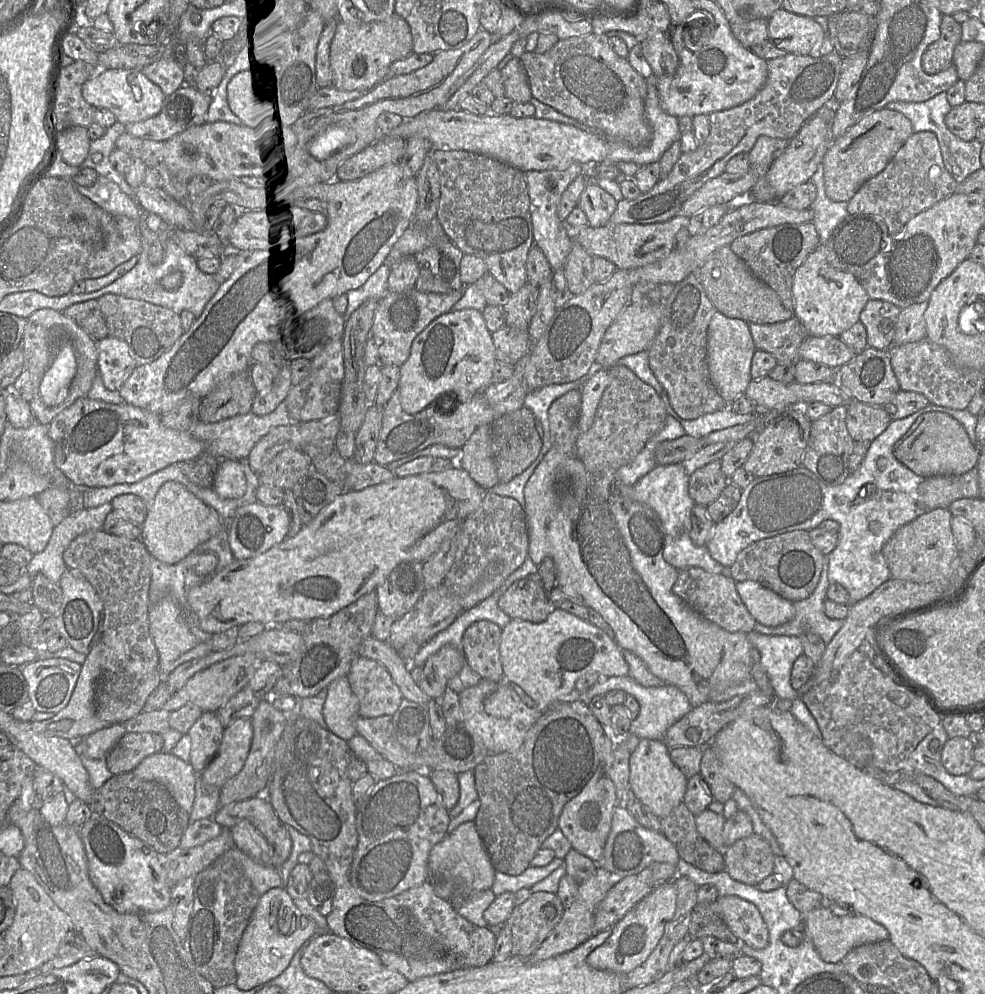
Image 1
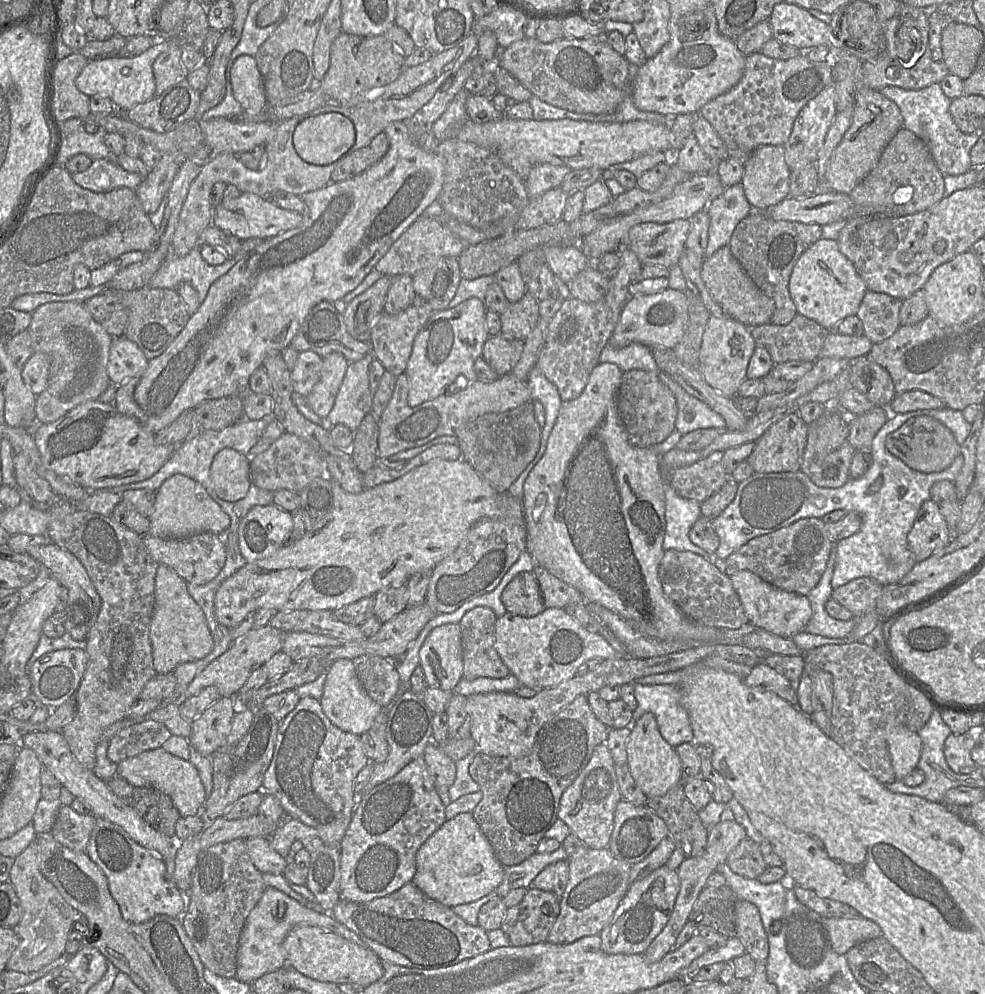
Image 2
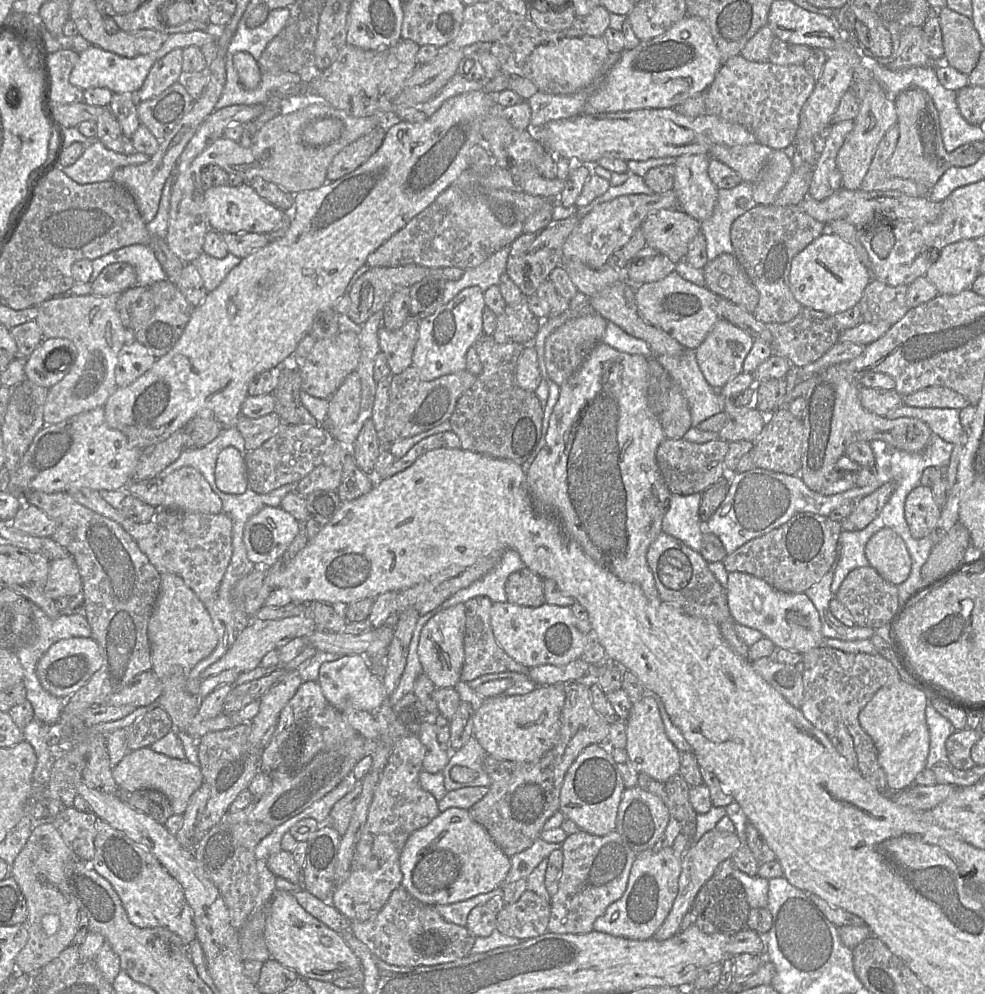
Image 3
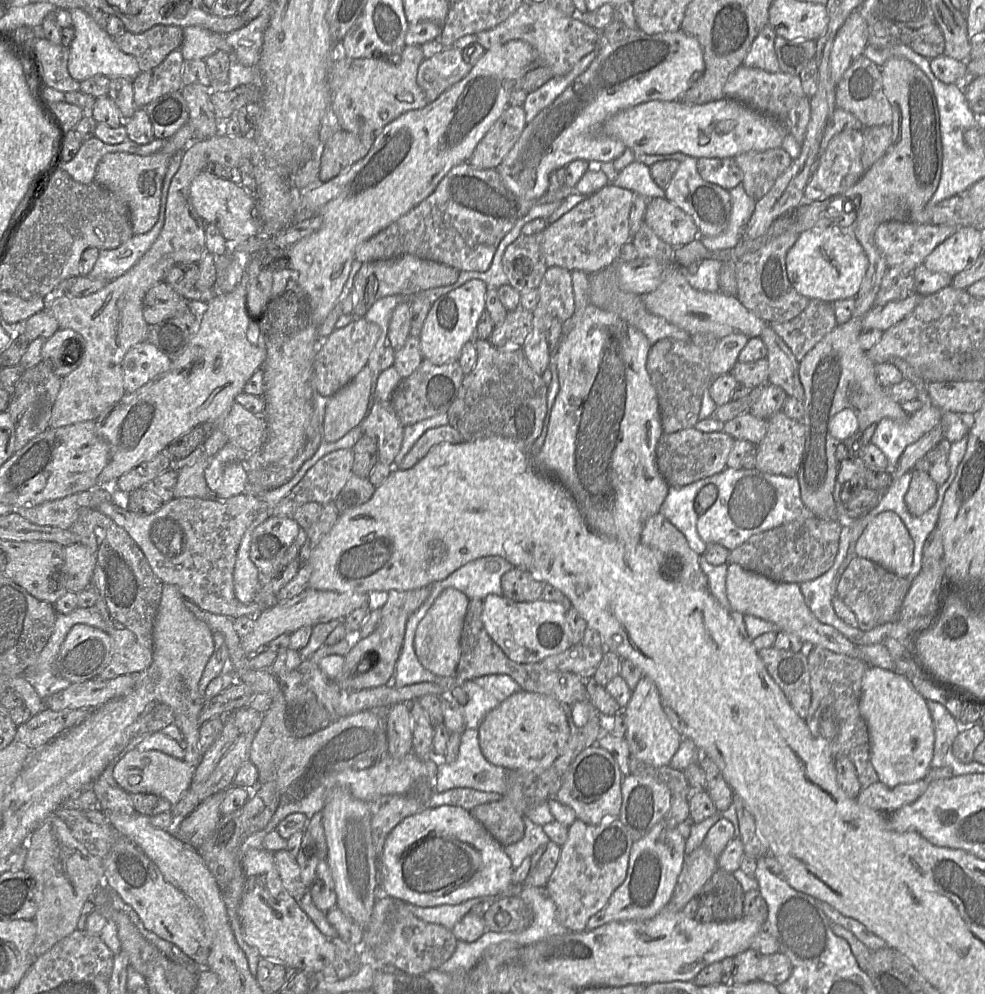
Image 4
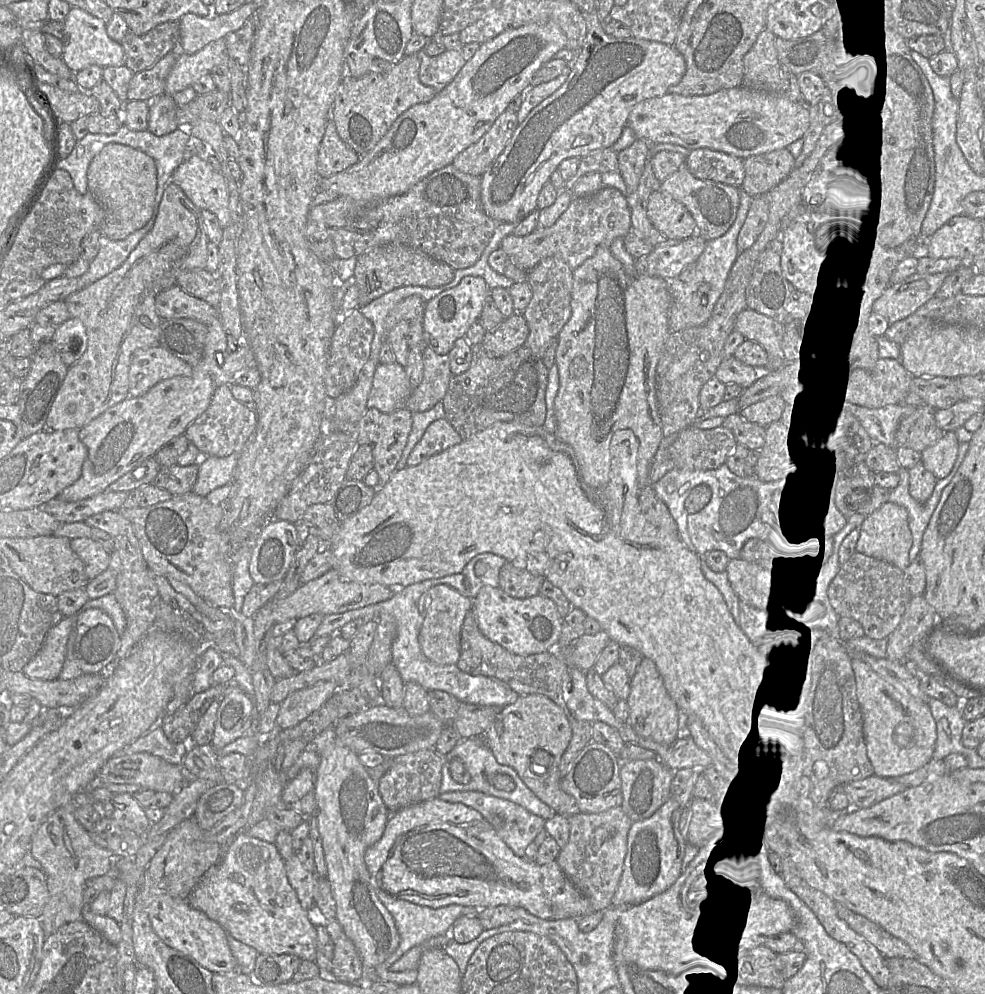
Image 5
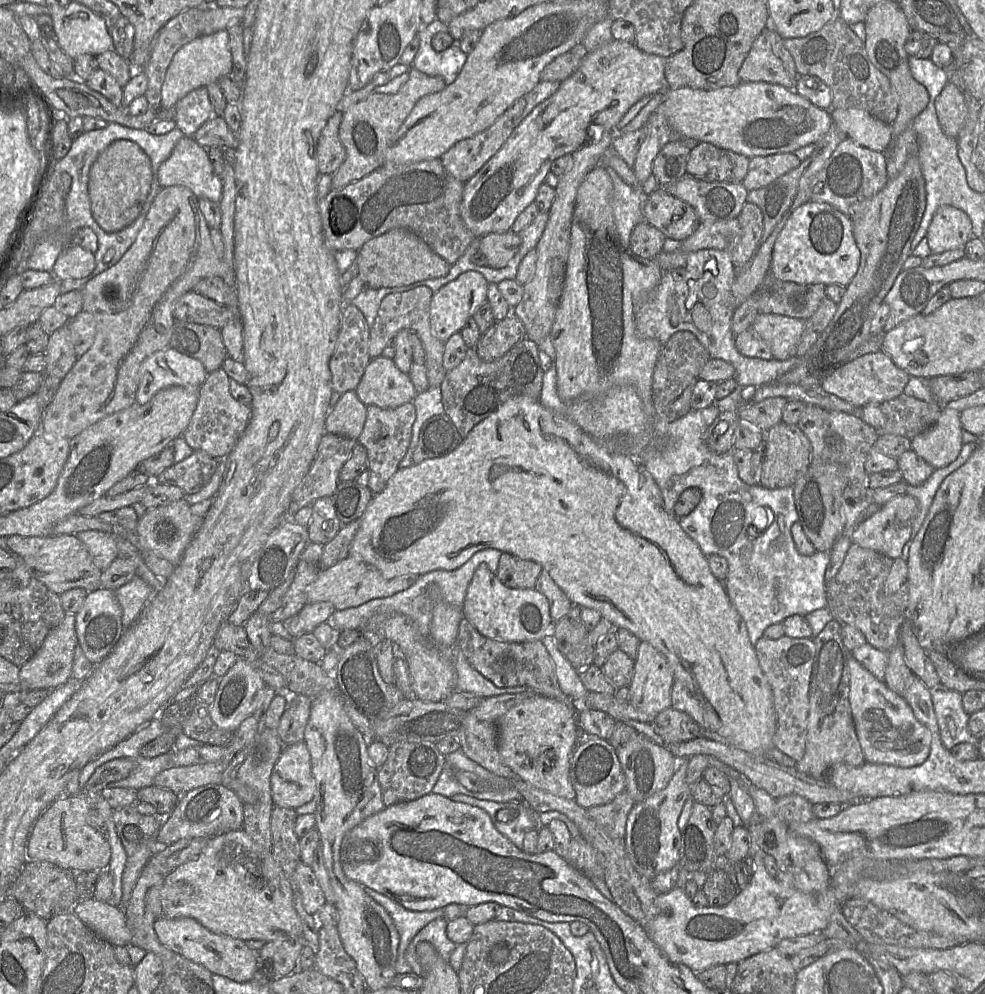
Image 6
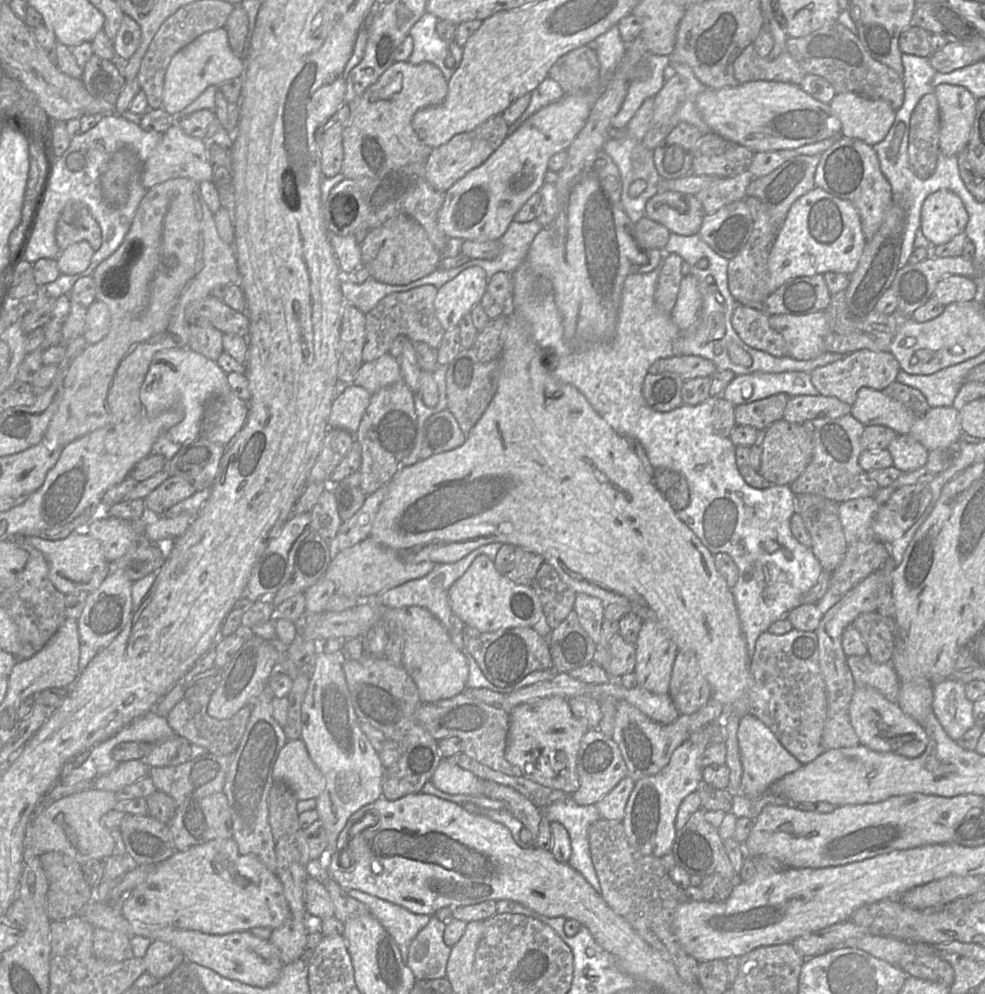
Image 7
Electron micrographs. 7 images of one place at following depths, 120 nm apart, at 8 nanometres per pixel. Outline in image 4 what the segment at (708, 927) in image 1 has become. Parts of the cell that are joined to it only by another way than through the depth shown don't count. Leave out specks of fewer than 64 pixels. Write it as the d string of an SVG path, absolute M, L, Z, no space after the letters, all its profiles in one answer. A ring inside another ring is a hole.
M718 868L696 898L699 906L711 910L714 921L731 922L744 916L744 891L730 872Z

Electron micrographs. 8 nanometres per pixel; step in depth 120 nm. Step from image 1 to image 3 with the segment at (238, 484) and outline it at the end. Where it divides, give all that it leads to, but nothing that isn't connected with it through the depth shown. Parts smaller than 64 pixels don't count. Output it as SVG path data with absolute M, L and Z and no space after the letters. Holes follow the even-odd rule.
M234 447L224 448L218 455L215 482L226 494L243 494L248 485L244 456Z

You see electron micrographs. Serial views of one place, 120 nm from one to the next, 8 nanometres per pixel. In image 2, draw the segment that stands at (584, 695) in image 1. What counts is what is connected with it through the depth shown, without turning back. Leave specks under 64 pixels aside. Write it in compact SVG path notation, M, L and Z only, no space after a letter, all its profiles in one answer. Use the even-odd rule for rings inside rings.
M634 684L637 708L628 726L632 726L644 713L652 713L660 734L672 747L693 742L693 731L687 710L682 704L682 692L673 685Z

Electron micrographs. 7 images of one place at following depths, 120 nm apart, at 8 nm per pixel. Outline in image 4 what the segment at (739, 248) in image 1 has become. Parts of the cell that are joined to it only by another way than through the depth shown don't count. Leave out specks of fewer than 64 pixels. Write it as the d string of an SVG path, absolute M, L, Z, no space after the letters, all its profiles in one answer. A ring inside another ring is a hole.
M786 231L760 249L746 253L734 260L737 281L736 298L750 312L768 324L789 322L797 317L810 303L791 285L786 270L786 255L800 233Z

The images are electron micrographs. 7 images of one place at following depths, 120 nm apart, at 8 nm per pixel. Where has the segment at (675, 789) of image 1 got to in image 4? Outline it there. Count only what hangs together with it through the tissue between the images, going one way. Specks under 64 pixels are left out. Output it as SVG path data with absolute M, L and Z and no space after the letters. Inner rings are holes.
M642 676L632 691L627 706L623 709L626 723L625 739L630 755L654 767L668 766L682 741L681 734L671 725L665 714L658 690L653 681Z

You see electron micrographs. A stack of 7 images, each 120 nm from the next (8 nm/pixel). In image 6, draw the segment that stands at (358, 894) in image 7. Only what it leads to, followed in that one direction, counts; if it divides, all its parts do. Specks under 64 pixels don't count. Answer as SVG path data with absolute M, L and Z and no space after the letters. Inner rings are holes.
M365 888L367 894L380 904L391 916L400 936L398 956L395 965L397 975L411 974L412 969L406 961L406 950L414 936L431 921L443 917L443 909L427 912L411 911L390 898L370 889Z

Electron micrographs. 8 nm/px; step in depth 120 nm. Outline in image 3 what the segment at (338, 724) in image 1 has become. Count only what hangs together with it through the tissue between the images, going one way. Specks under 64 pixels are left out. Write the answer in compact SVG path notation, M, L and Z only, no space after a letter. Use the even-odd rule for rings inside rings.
M343 655L336 660L321 664L318 683L323 695L337 710L357 709L374 713L387 700L382 680L370 668L362 655Z

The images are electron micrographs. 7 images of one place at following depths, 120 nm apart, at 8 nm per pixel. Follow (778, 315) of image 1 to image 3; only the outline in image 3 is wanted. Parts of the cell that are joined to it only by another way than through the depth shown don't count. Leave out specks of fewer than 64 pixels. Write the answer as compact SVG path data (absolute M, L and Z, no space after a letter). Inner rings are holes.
M723 253L703 268L705 287L753 314L759 292L734 254Z

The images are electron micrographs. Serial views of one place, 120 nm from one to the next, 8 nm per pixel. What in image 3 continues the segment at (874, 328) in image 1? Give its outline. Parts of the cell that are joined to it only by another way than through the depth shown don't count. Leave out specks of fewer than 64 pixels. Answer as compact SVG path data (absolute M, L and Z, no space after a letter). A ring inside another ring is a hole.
M872 279L859 302L864 322L897 323L907 313L907 285L889 286Z

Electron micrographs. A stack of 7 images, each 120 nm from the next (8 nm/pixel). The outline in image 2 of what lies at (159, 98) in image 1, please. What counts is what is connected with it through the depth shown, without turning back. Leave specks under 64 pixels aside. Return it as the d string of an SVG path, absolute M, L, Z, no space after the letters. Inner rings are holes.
M182 37L166 40L150 47L147 51L133 57L112 57L89 60L75 79L77 89L87 96L101 95L110 98L116 109L127 112L138 104L145 103L154 98L155 79L153 63L156 58L170 47L187 43Z

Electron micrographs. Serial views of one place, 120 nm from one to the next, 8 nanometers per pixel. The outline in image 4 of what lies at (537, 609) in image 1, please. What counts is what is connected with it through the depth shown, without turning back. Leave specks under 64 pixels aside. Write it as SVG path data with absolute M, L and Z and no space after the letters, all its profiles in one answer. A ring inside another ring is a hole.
M513 567L501 577L502 595L515 602L533 602L542 598L544 582L536 580L524 569Z

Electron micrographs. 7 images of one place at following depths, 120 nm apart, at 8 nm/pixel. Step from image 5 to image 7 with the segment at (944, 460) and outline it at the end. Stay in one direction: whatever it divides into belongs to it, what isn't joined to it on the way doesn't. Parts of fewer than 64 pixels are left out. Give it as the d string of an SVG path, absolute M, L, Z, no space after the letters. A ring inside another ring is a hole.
M953 406L930 408L916 419L909 434L928 451L958 442L962 436L959 411Z

